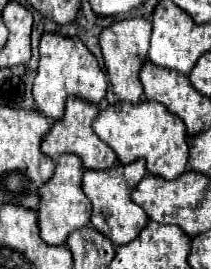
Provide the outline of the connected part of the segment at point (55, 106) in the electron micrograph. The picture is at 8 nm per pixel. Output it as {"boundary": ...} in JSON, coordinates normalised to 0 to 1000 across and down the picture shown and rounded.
{"boundary":[[[218,119],[190,141],[180,186],[190,186],[190,230],[180,230],[180,275],[152,320],[152,357],[161,357],[180,409],[218,439],[284,446],[303,416],[303,379],[322,357],[370,357],[408,379],[474,387],[512,320],[502,275],[483,268],[436,193],[379,156],[379,141],[322,141],[322,134],[284,134],[256,119]]]}

